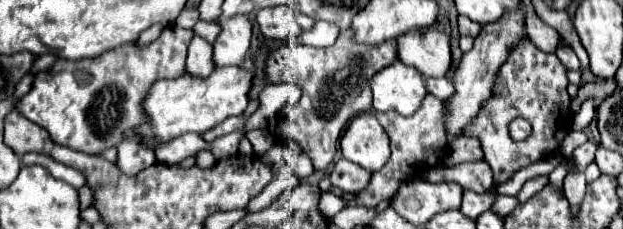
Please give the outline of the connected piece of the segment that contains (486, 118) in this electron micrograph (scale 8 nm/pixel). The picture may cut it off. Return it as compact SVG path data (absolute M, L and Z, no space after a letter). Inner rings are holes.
M523 39L523 43L513 47L505 65L501 65L497 83L493 87L493 97L485 101L477 119L467 129L467 135L481 141L485 163L489 163L493 169L495 185L501 185L517 169L541 161L549 153L557 151L571 125L573 115L569 111L567 75L563 63L555 53L545 53L537 49L529 39ZM517 117L527 119L533 127L533 133L525 141L513 141L509 137L509 123Z

